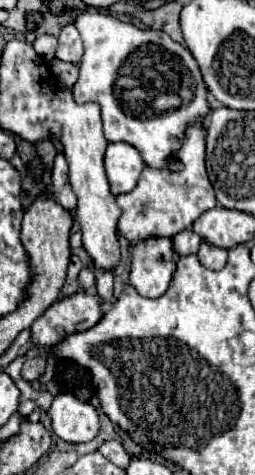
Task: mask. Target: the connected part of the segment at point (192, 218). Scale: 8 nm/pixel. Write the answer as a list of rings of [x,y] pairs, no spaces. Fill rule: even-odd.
[[[188,124],[184,130],[184,140],[178,152],[170,160],[182,162],[182,170],[170,168],[146,168],[138,180],[138,186],[130,194],[116,196],[116,204],[122,210],[118,220],[118,236],[140,242],[154,234],[174,236],[178,230],[190,228],[202,212],[216,208],[216,196],[206,176],[204,166],[204,148],[206,148],[206,124]]]

